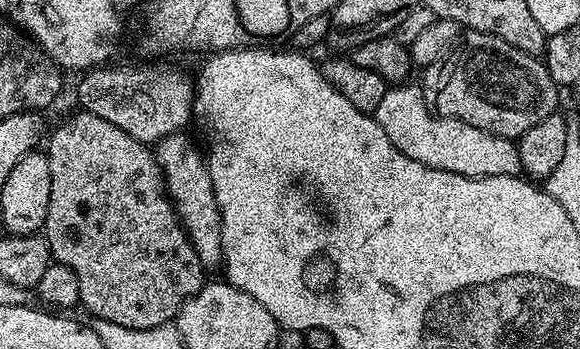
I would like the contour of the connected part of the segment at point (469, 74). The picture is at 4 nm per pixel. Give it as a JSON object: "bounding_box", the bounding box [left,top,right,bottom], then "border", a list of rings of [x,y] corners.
{"bounding_box":[433,31,561,141],"border":[[[464,31],[444,55],[435,74],[433,108],[438,115],[460,120],[469,126],[477,126],[477,130],[485,130],[506,140],[518,141],[525,134],[525,130],[533,130],[537,122],[556,115],[558,109],[555,107],[559,104],[561,88],[553,82],[553,78],[549,78],[549,70],[542,59],[509,46],[509,42],[493,34]]]}

